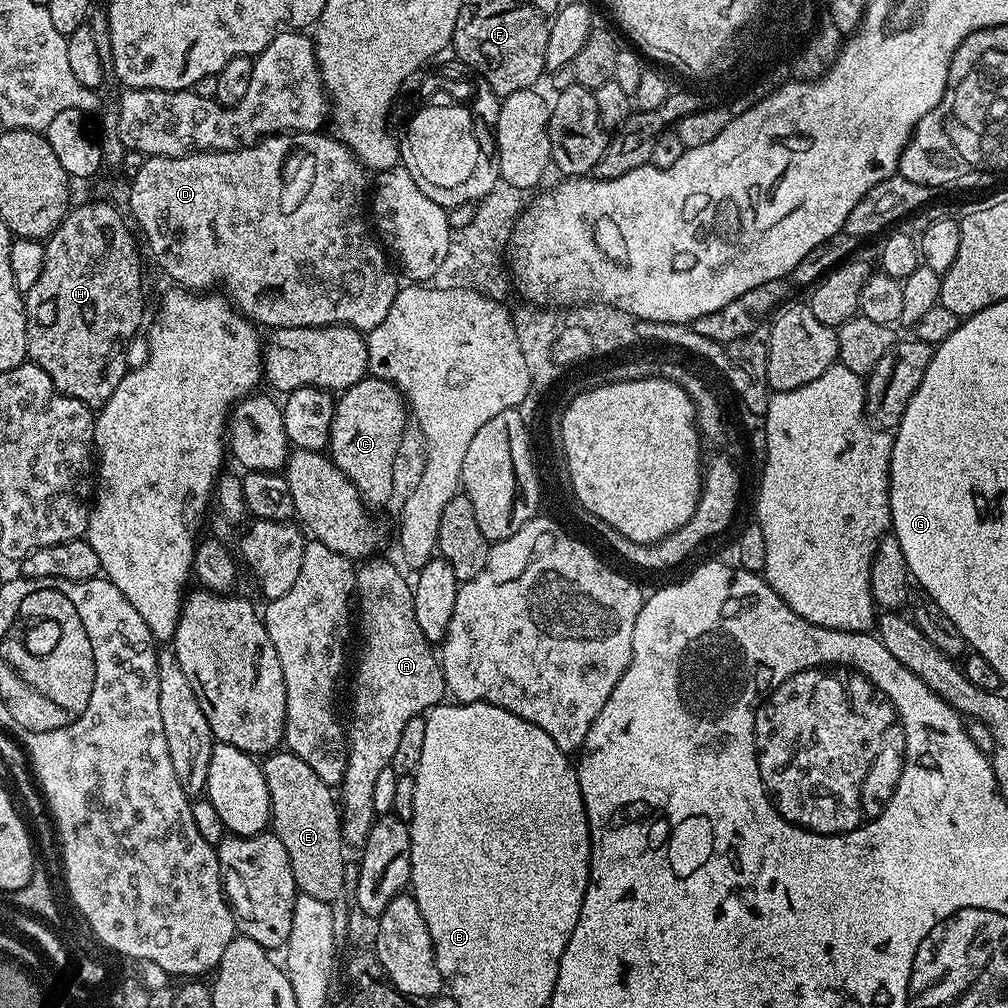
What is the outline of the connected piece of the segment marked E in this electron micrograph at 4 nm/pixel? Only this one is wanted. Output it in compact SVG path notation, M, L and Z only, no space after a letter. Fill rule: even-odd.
M287 750L263 757L262 771L264 786L270 790L270 828L282 846L286 846L297 889L310 898L336 902L344 892L346 845L340 835L340 808L333 789L302 758Z

